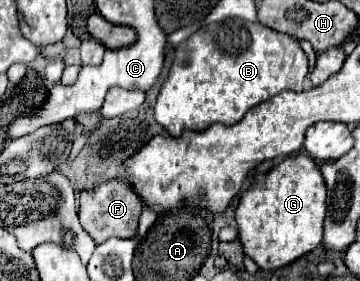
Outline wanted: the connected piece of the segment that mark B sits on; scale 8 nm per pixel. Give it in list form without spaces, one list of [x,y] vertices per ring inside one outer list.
[[[243,19],[203,25],[175,49],[171,71],[155,103],[155,119],[171,137],[181,137],[185,129],[205,131],[213,123],[235,125],[251,107],[277,93],[303,91],[307,73],[307,55],[291,35]]]

